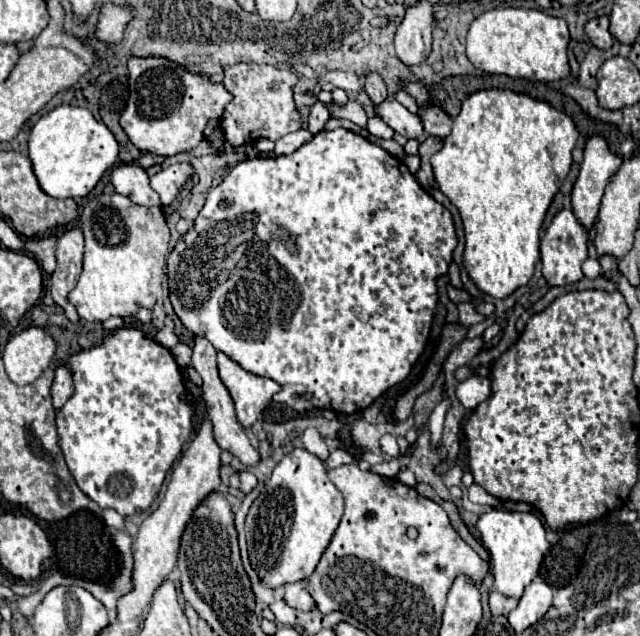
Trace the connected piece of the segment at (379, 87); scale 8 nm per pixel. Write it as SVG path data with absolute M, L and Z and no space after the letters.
M368 73L364 75L364 91L370 95L374 103L382 103L388 93L386 93L386 83L378 73Z

